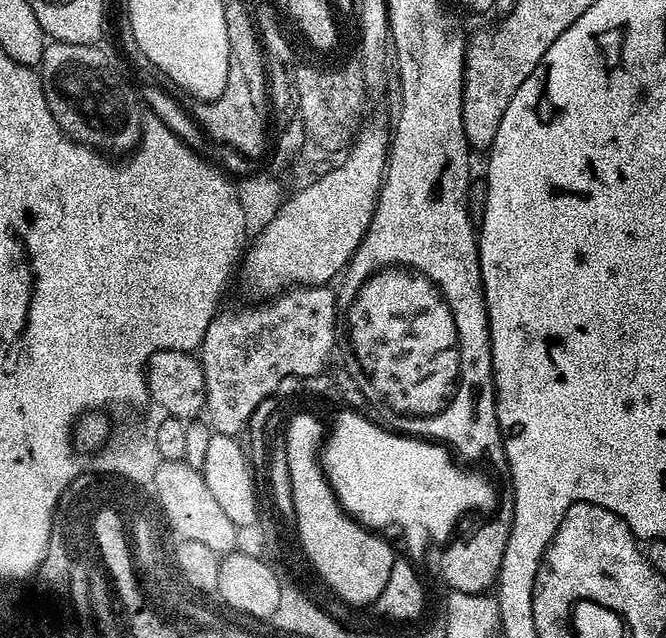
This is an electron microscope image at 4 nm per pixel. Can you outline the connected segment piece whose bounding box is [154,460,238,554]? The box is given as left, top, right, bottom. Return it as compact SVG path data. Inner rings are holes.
M173 460L170 464L157 470L156 496L160 499L160 508L168 519L168 524L180 535L181 541L202 542L202 546L210 546L217 554L237 551L236 536L238 530L234 522L222 511L220 503L214 499L210 486L206 486L201 469L192 468L183 460Z

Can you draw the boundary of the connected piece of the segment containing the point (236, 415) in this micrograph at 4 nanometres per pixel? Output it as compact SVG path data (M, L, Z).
M293 286L261 303L264 304L261 308L217 311L198 349L198 359L206 378L206 420L213 433L239 437L247 429L258 404L268 397L275 397L283 380L291 376L319 376L328 368L336 336L338 340L336 292L330 289L328 286Z

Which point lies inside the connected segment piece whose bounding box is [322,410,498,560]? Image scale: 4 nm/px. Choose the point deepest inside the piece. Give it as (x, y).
(383, 479)

